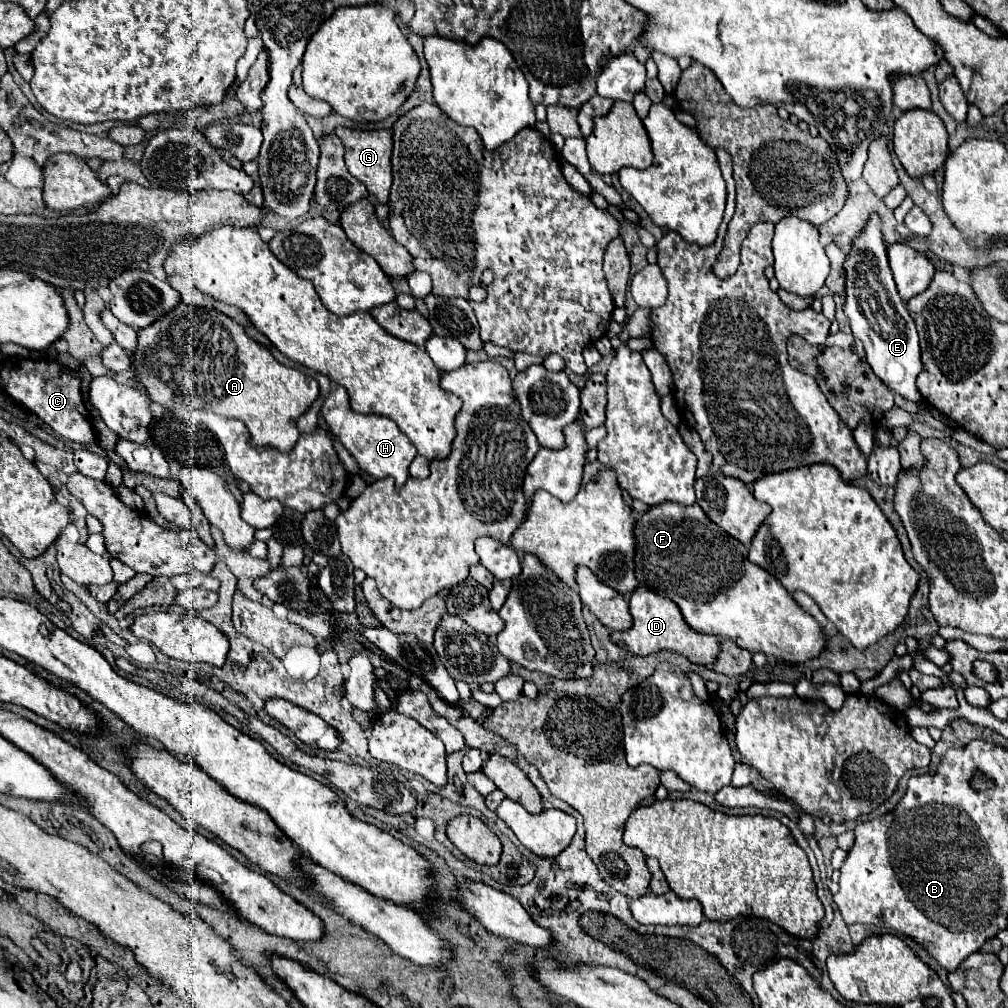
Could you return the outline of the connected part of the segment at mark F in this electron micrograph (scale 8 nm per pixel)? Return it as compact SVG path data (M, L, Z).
M662 502L662 506L652 506L644 512L634 526L636 538L636 580L640 586L670 598L682 612L686 624L702 634L712 634L718 638L728 638L748 652L764 652L766 656L776 656L778 660L800 664L820 654L824 648L824 632L818 622L806 614L794 598L780 586L780 582L762 570L760 566L748 562L748 550L742 542L734 540L720 526L716 526L704 510L694 506L678 506L676 502Z

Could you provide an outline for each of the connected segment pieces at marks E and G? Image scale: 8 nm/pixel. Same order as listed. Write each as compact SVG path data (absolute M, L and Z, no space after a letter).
M870 214L866 222L866 230L854 238L852 248L844 262L846 274L846 302L844 314L850 320L852 334L862 340L866 350L866 360L874 374L900 396L920 402L920 392L916 388L916 376L922 370L920 362L920 346L918 332L914 320L910 318L902 298L898 296L896 284L892 280L892 272L886 258L886 246L882 240L878 214Z
M338 126L334 132L344 148L346 148L346 166L354 178L358 178L370 192L370 198L378 204L388 202L390 186L392 186L392 164L390 164L390 154L392 154L392 132L390 130L350 130L344 126Z

